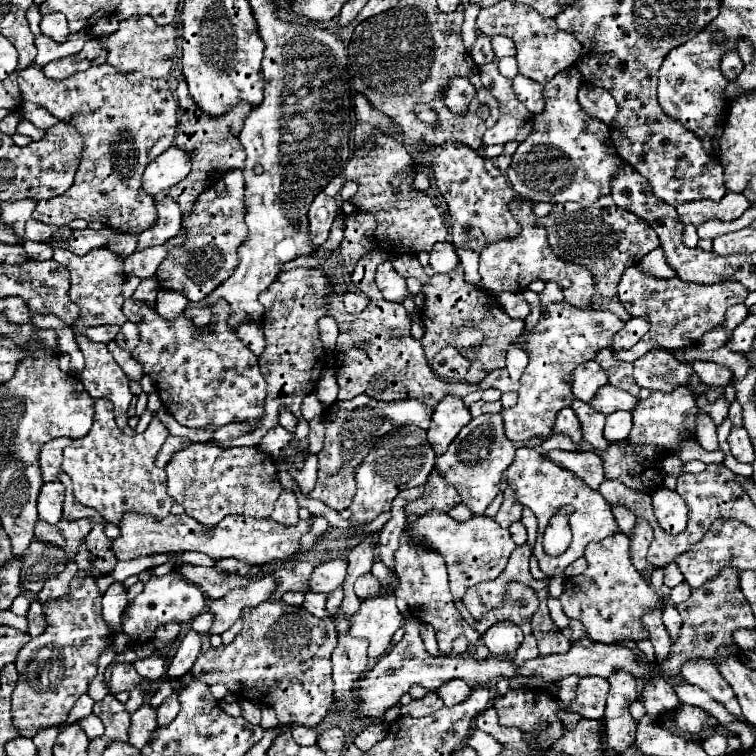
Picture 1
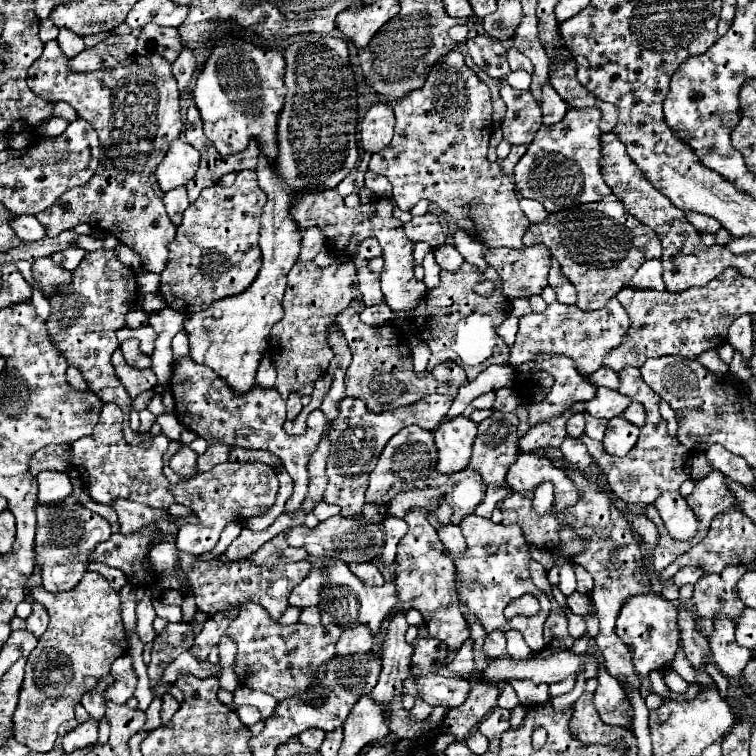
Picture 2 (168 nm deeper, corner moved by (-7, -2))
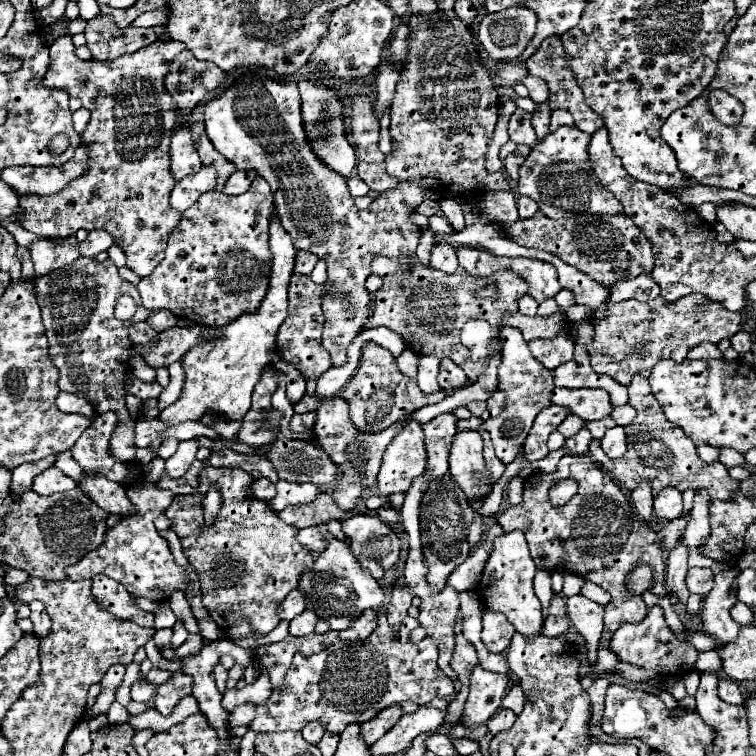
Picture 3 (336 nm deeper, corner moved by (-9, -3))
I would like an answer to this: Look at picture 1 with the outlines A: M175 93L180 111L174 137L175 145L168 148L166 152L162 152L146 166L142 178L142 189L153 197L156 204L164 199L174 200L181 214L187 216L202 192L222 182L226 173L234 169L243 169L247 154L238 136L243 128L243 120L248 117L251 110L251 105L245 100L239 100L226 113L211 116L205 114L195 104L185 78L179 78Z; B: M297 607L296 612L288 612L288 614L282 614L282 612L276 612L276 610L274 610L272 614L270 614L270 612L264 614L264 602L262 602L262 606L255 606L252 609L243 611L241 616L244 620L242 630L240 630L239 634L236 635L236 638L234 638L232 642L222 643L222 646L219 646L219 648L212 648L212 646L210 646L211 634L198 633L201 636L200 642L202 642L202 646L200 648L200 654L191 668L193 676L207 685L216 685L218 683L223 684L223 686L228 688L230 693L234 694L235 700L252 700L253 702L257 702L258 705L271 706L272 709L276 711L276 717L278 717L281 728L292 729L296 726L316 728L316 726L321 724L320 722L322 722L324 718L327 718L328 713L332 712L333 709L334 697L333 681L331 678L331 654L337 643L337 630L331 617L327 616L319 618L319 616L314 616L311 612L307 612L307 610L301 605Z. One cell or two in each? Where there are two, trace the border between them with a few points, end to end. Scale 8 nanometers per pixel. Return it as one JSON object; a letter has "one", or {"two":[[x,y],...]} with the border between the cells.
{"A":{"two":[[174,145],[187,153],[190,169],[173,186],[152,196]]},"B":"one"}

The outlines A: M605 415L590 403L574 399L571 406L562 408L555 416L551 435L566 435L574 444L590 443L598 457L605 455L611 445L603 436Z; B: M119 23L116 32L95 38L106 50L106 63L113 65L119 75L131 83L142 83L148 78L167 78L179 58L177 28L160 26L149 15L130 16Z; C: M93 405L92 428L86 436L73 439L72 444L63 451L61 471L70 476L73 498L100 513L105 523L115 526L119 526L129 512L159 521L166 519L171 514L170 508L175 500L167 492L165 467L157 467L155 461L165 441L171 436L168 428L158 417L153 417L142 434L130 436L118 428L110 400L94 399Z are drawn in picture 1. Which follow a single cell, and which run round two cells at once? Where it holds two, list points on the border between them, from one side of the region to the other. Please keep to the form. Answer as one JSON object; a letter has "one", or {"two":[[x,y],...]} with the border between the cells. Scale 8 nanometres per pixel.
{"A":{"two":[[568,407],[575,413],[581,424],[583,440]]},"B":"one","C":"one"}

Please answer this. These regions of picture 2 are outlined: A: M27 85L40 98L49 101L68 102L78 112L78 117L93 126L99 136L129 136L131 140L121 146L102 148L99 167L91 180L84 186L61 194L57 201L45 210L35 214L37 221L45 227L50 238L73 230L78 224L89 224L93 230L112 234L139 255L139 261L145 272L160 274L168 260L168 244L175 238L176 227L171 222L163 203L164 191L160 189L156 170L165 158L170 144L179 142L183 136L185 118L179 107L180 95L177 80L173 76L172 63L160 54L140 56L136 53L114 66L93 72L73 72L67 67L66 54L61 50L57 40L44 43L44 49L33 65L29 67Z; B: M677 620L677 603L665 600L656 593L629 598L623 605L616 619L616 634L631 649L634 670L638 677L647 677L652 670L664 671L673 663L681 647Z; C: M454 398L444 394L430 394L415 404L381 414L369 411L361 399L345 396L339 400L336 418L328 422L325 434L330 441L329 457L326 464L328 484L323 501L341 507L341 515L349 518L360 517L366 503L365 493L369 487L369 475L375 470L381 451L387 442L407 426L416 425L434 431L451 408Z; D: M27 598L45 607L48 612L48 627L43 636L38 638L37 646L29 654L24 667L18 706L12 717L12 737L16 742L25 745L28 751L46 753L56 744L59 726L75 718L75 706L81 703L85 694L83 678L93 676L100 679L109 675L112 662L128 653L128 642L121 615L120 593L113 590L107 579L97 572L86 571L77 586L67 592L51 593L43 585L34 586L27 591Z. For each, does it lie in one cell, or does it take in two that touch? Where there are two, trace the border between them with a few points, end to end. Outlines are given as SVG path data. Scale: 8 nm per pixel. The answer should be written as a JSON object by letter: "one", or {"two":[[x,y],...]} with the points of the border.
{"A":"one","B":"one","C":"one","D":"one"}

